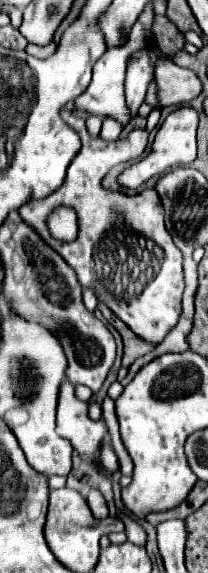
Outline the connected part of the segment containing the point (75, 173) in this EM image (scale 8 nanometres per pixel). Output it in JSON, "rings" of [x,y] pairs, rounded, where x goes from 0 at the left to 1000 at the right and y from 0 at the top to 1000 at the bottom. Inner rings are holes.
{"rings":[[[346,182],[298,192],[298,206],[385,234],[394,258],[346,279],[298,328],[202,349],[144,349],[144,356],[115,356],[87,373],[365,471],[394,499],[452,503],[471,524],[510,527],[654,586],[760,600],[846,569],[865,551],[885,510],[875,440],[856,440],[788,394],[788,360],[750,332],[606,339],[490,325],[490,307],[519,304],[524,291],[649,277],[702,262],[716,232],[692,223],[654,223],[587,244],[510,248],[423,234],[404,209],[346,195]],[[269,360],[365,363],[385,394],[365,422],[317,426],[240,415],[221,377]]]}

